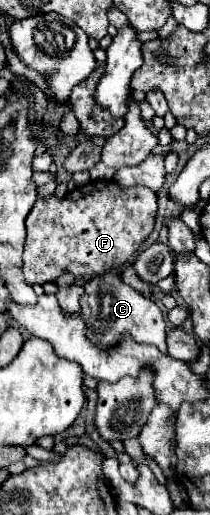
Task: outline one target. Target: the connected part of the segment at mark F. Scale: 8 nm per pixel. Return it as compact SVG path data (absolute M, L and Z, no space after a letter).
M92 181L80 189L84 199L72 201L74 195L58 199L54 195L36 199L26 217L26 249L24 277L26 283L56 281L62 273L72 273L76 279L100 275L108 269L128 265L142 243L154 231L158 197L144 185L122 187L116 181Z

